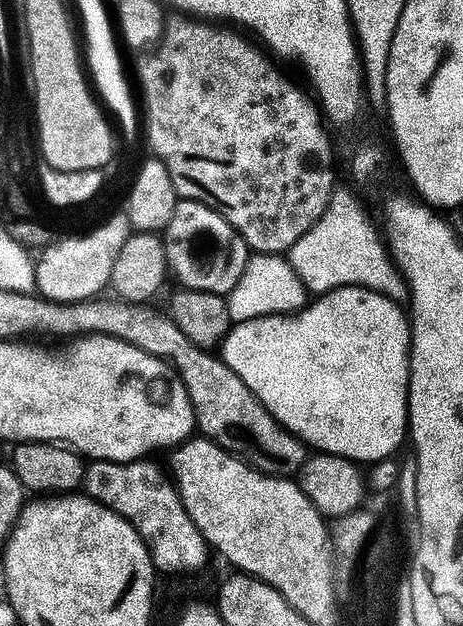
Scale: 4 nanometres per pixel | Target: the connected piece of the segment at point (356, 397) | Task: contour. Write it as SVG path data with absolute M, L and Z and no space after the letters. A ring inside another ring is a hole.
M341 288L327 295L320 295L303 311L292 315L261 317L259 320L236 323L224 338L221 345L221 358L253 390L253 394L269 410L269 414L281 427L287 428L304 444L320 453L341 456L354 462L364 460L367 466L374 466L379 461L390 460L395 451L402 446L409 436L409 417L407 415L407 395L411 393L411 320L408 313L398 303L381 293L365 288Z

